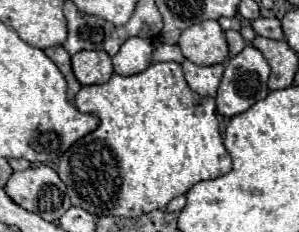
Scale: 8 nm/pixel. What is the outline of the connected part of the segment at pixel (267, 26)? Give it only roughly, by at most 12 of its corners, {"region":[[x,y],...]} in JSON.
{"region":[[278,18],[250,22],[256,36],[282,40]]}

